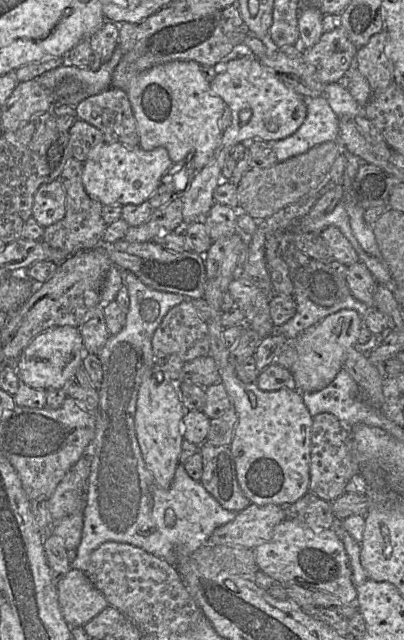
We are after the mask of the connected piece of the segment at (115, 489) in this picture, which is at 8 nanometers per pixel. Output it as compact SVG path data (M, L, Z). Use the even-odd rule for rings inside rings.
M123 271L123 285L127 286L130 306L124 328L116 335L110 335L103 349L97 354L103 381L98 391L99 406L95 418L95 436L91 442L91 472L88 492L83 510L81 542L76 549L72 569L85 572L92 552L105 542L127 543L141 548L175 566L181 558L188 558L206 544L215 529L235 519L238 513L224 509L202 486L186 472L184 465L178 464L173 481L168 489L161 489L155 483L152 473L146 467L136 438L134 418L139 386L143 375L152 372L154 354L153 335L165 315L176 305L193 299L185 295L154 290L130 272Z

